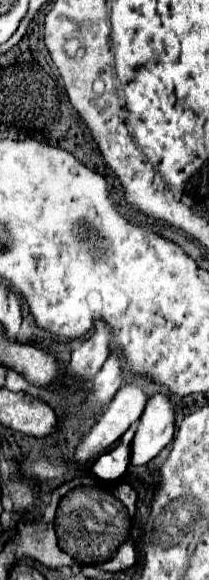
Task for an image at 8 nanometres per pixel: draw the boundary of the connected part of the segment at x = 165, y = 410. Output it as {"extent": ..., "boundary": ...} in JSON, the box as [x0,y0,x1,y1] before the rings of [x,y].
{"extent":[131,394,175,466],"boundary":[[[165,394],[149,398],[141,424],[131,442],[131,464],[141,466],[153,460],[175,434],[175,408]]]}

